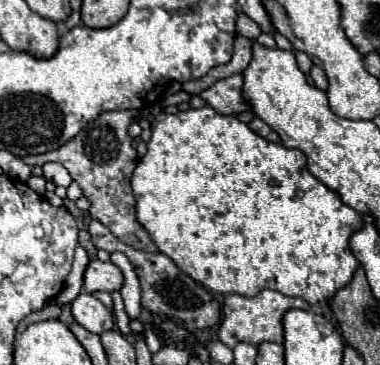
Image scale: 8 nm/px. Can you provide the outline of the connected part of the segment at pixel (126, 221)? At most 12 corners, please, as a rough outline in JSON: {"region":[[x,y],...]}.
{"region":[[138,110],[100,114],[58,150],[90,216],[124,244],[156,252],[136,218]]}

